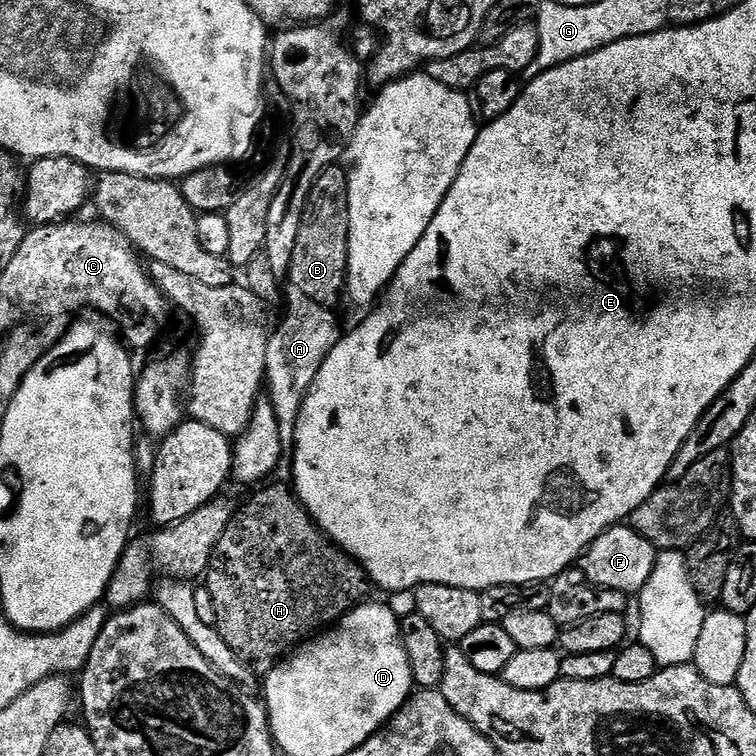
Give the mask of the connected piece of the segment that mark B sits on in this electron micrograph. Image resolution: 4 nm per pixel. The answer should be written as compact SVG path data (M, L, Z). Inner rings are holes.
M343 167L324 168L310 190L302 227L298 229L298 243L294 258L290 258L287 279L298 286L306 297L327 306L336 306L346 292L348 282L348 173Z

